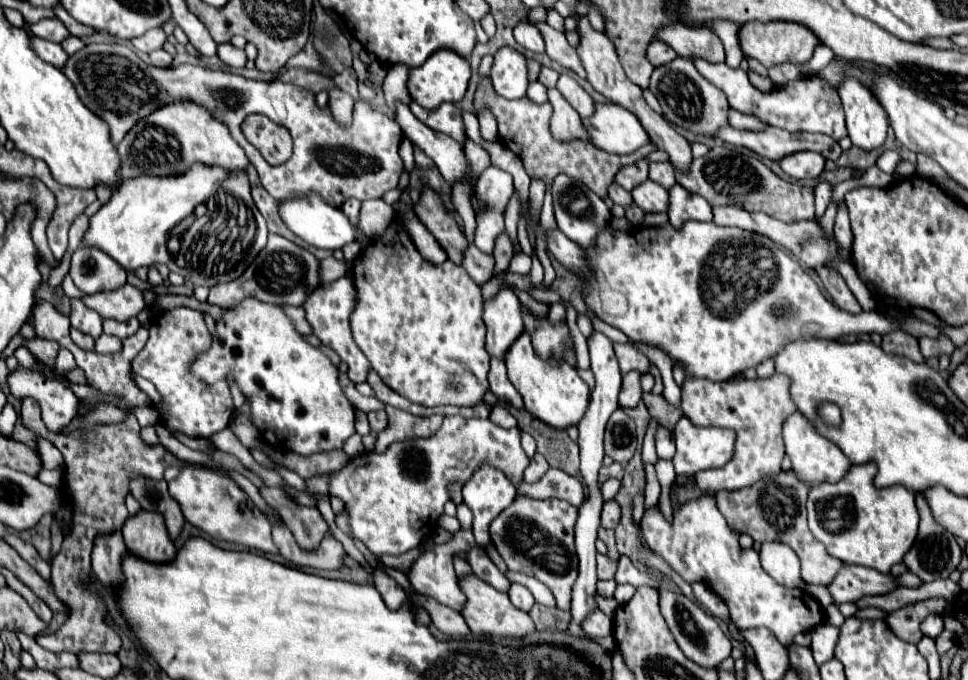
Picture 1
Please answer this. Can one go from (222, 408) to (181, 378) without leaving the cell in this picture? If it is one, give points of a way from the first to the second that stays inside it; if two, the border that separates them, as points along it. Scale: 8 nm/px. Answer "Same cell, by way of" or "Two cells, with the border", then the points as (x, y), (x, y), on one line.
Same cell, by way of (209, 407), (198, 402)

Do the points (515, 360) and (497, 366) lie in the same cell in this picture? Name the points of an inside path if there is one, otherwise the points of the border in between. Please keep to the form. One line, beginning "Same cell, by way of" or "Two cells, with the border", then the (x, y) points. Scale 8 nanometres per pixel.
Two cells, with the border (504, 360), (508, 379), (522, 396), (524, 408)

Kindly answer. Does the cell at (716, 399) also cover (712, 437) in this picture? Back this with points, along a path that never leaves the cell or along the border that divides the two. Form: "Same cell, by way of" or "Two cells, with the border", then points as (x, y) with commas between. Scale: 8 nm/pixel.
Two cells, with the border (684, 417), (687, 417), (695, 426), (703, 428), (721, 427), (731, 429), (736, 434), (732, 460), (728, 461), (722, 468), (703, 470), (694, 476)

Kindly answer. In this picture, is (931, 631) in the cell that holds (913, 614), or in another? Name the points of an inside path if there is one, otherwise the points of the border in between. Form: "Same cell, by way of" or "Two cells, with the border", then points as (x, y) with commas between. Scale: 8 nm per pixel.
Two cells, with the border (923, 635), (920, 629), (920, 625), (923, 623), (923, 620), (930, 613), (945, 613), (945, 608), (947, 607), (947, 605), (951, 604)

